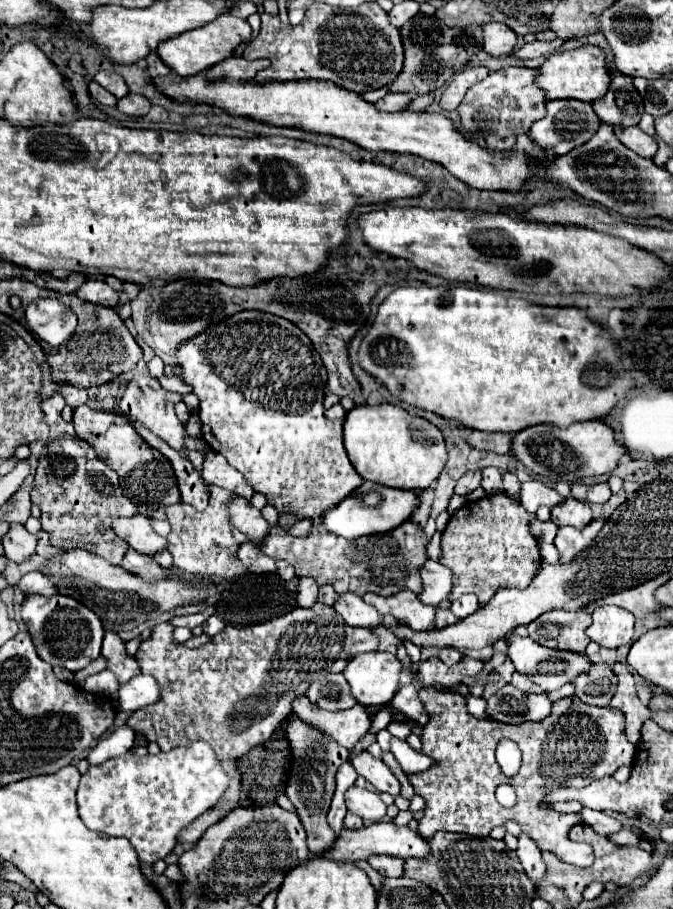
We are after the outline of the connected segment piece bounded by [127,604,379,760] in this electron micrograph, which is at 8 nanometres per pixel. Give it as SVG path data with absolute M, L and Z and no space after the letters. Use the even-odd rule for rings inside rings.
M323 604L295 608L279 618L245 628L225 626L223 632L215 634L197 650L189 650L183 644L173 646L171 634L173 626L169 622L157 624L153 628L153 636L145 640L135 654L141 670L153 674L153 678L159 682L161 698L143 710L135 710L127 724L133 730L145 734L149 742L157 742L163 752L169 752L177 746L187 746L197 740L207 742L211 744L217 760L237 760L251 748L269 740L279 724L291 714L291 698L305 694L311 678L317 678L331 664L337 664L337 668L343 670L347 660L361 652L373 652L379 646L379 638L373 630L347 626L331 606Z

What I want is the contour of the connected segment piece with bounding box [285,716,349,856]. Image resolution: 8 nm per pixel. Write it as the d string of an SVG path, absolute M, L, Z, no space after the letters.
M291 716L285 724L285 738L291 748L291 760L287 766L287 784L285 794L291 800L291 804L297 810L297 816L301 818L301 824L307 832L307 848L311 854L319 856L335 842L335 832L329 828L325 816L335 792L335 772L337 768L349 760L349 750L337 744L331 736L321 732L319 728L313 728L311 724L303 722L299 716Z

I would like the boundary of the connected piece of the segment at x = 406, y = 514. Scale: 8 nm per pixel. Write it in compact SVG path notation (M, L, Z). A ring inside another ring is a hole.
M363 482L363 486L359 486L349 498L345 498L345 502L335 506L333 510L327 510L327 516L321 518L321 524L327 528L327 532L353 540L367 534L381 534L381 532L395 530L397 526L401 526L413 516L419 504L421 504L419 494L413 490L399 490L399 488L375 484L375 482ZM369 492L371 492L371 506L367 500Z

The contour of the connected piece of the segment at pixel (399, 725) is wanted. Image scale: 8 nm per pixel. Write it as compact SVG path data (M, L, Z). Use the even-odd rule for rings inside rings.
M391 722L391 724L387 726L387 730L389 730L393 736L401 738L401 740L405 740L405 738L411 734L411 728L409 728L405 722Z

